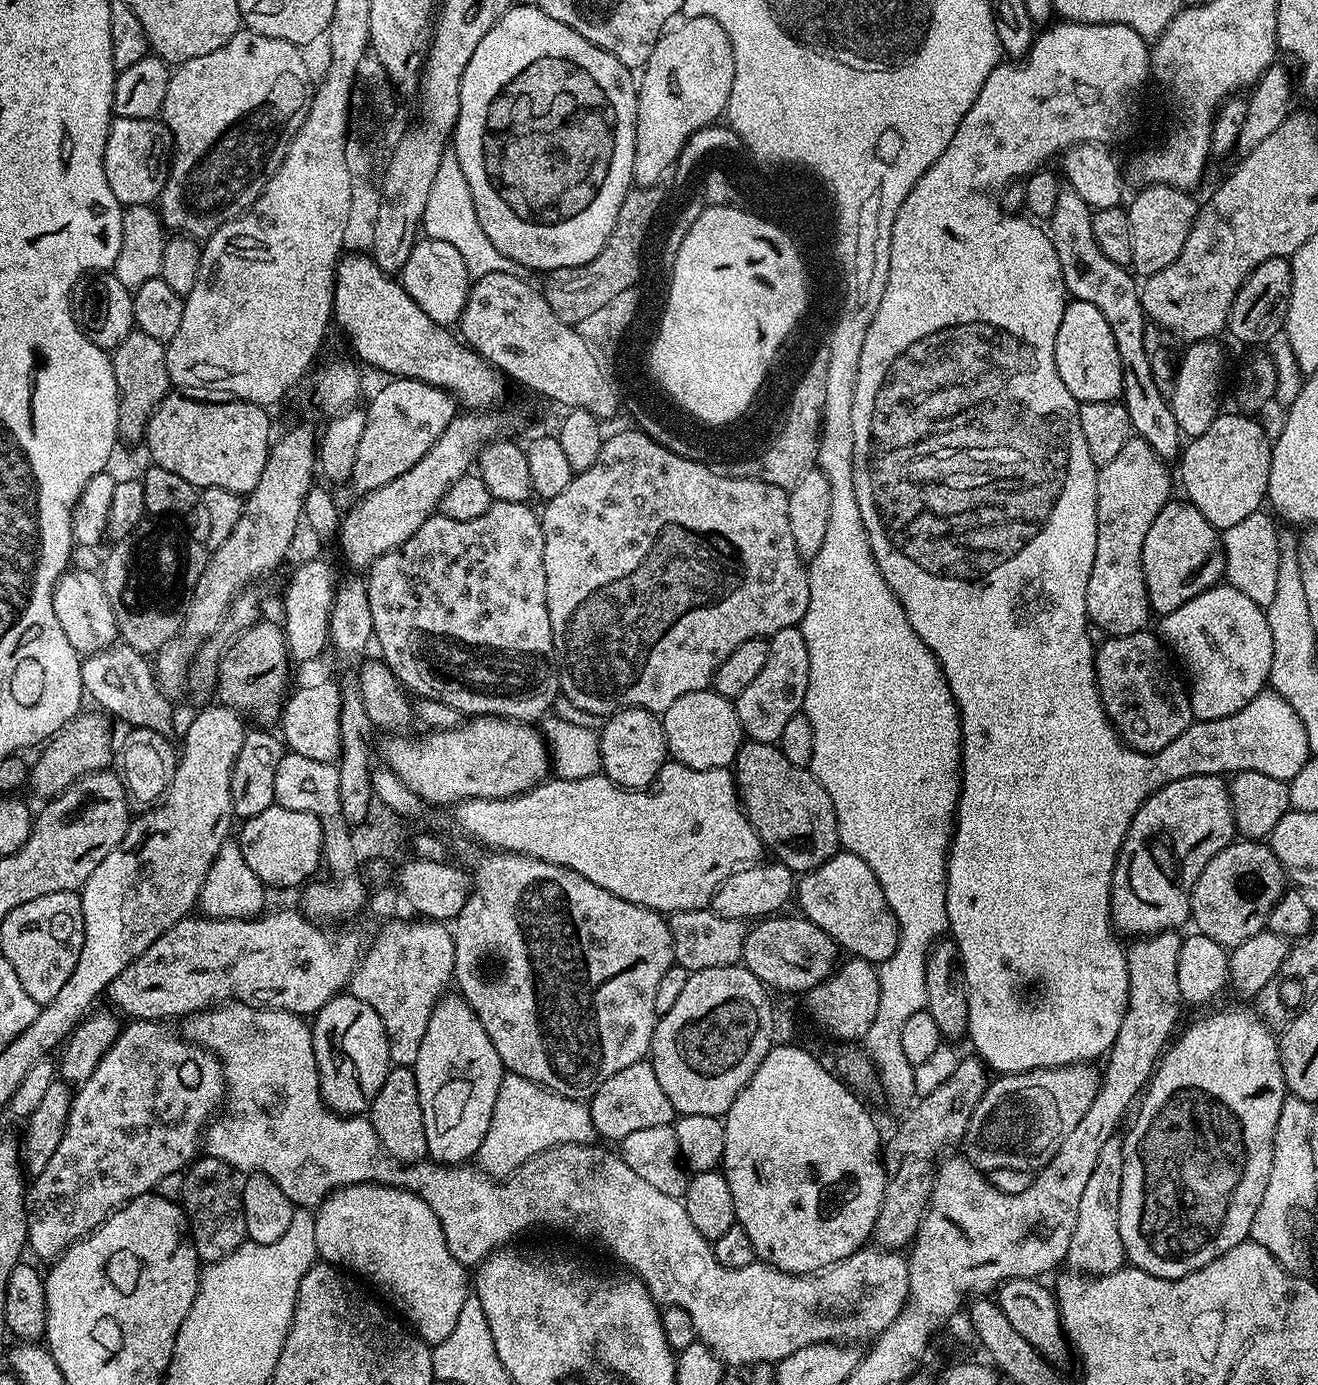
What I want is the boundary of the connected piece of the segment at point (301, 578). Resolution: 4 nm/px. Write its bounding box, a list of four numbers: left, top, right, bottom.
[282,560,338,661]

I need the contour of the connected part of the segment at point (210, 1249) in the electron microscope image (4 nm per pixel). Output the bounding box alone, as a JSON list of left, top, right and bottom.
[179,1154,247,1262]

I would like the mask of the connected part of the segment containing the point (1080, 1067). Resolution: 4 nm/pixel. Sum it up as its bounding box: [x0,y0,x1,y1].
[962,1062,1102,1174]

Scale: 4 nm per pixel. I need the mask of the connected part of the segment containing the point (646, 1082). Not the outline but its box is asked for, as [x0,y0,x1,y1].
[590,1059,677,1142]

